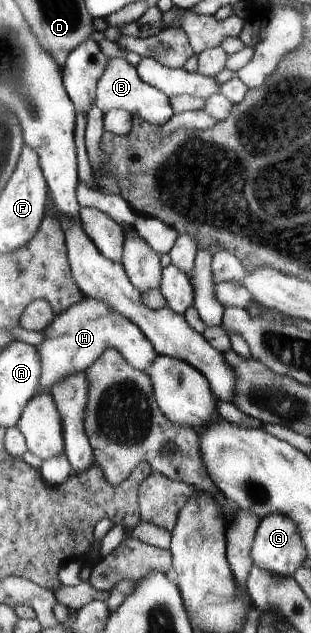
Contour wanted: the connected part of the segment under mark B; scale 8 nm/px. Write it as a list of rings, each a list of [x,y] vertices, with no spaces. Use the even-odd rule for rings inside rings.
[[[111,58],[105,74],[101,77],[97,103],[107,114],[111,109],[126,109],[132,117],[140,116],[151,124],[165,126],[177,113],[174,113],[170,96],[159,87],[144,81],[137,66],[126,58]]]

